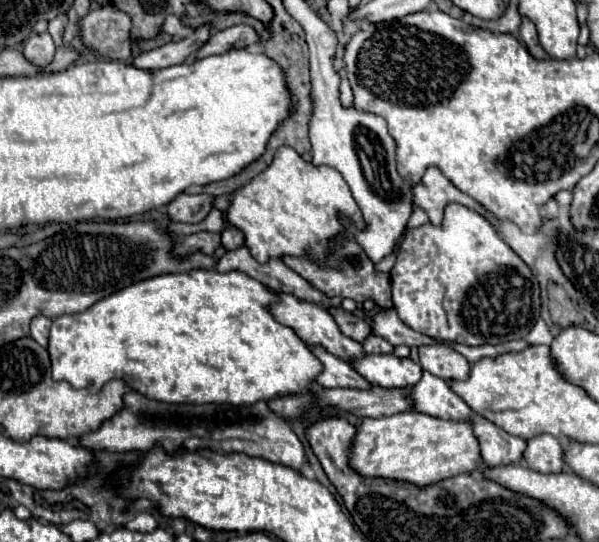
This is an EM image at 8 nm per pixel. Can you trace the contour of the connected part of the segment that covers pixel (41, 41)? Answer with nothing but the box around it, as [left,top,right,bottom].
[23,33,55,67]

